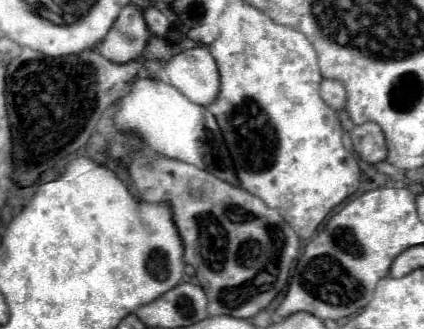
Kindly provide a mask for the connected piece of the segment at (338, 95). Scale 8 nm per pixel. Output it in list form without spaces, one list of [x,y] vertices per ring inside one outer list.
[[[322,80],[320,96],[322,96],[322,100],[324,100],[332,110],[344,108],[344,102],[346,102],[346,90],[344,90],[342,84],[338,84],[336,80]]]

